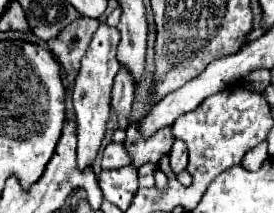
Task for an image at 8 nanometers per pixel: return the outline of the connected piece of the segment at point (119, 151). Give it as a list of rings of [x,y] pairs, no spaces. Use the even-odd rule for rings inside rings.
[[[112,142],[104,148],[104,154],[102,154],[102,168],[104,170],[110,170],[110,168],[122,168],[122,166],[128,166],[132,160],[126,152],[126,146],[124,144],[118,144],[118,142]]]

